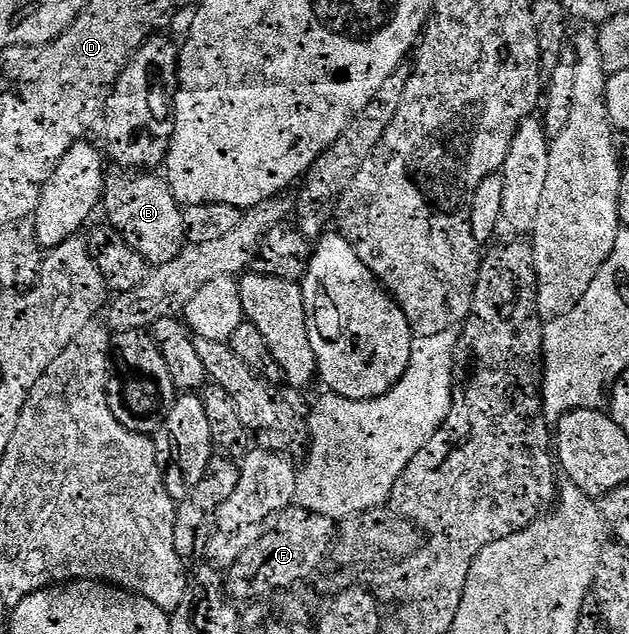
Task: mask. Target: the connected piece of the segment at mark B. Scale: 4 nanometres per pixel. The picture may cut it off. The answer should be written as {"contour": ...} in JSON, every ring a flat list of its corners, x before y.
{"contour":[[152,172,116,173,120,174,109,173,104,179,102,210,104,214,112,210,112,217,107,221,153,267,170,264,170,260,174,260,174,256,182,253,186,245,185,211,172,195,171,186,163,177,155,178,155,173]]}

